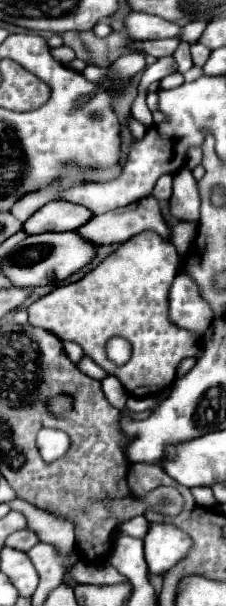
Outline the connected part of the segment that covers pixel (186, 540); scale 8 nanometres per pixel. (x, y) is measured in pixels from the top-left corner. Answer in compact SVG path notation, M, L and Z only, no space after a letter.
M150 523L144 537L144 555L150 575L166 575L190 551L190 537L170 523Z

